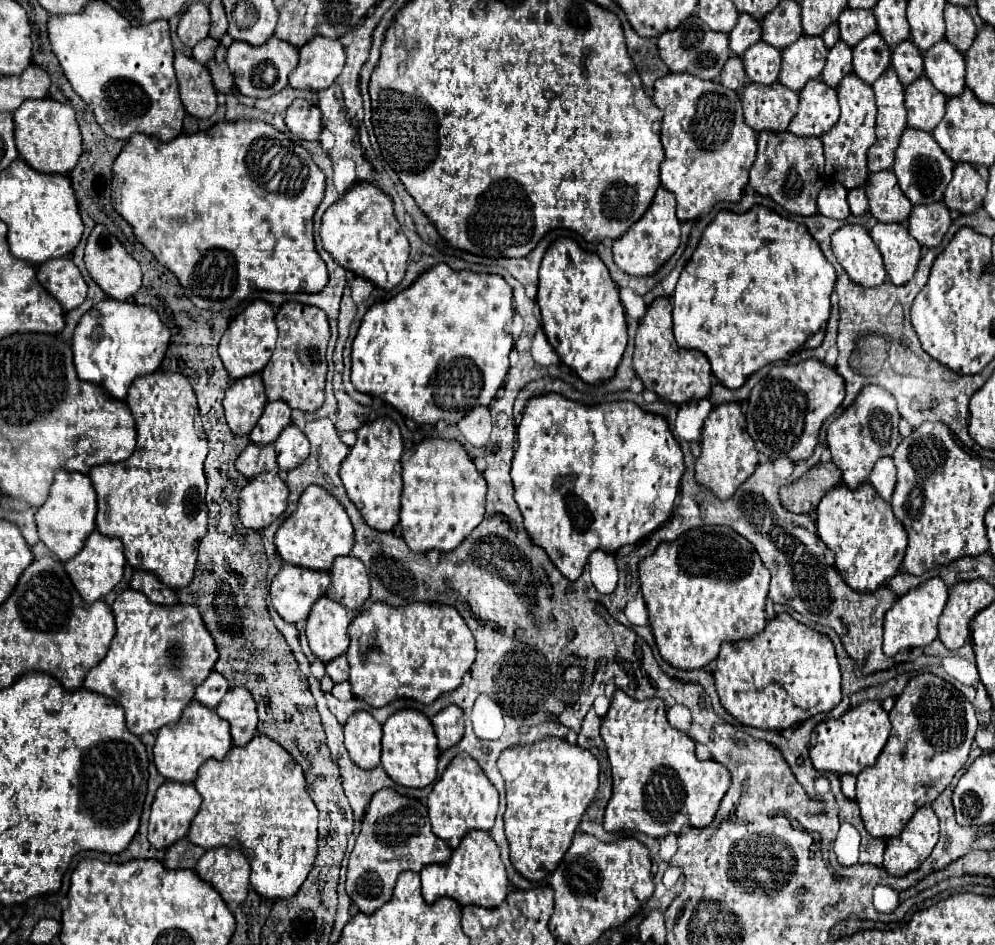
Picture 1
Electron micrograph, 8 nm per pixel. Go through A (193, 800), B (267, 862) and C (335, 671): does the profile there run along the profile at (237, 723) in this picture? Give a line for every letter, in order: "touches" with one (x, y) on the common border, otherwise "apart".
A: apart
B: touches (246, 743)
C: apart

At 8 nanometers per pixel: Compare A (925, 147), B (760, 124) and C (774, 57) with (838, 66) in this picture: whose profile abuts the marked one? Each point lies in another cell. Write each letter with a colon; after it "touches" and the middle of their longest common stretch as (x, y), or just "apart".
A: apart
B: apart
C: apart

